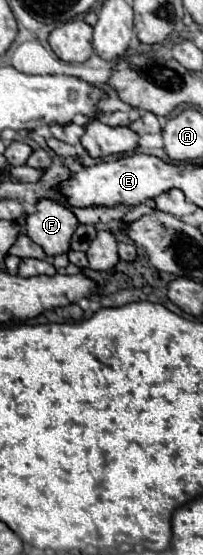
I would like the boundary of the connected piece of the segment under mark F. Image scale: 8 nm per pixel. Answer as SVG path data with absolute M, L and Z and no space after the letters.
M39 198L35 206L37 210L33 214L27 214L27 236L35 244L39 244L49 256L67 252L69 240L79 226L73 210L53 198Z

